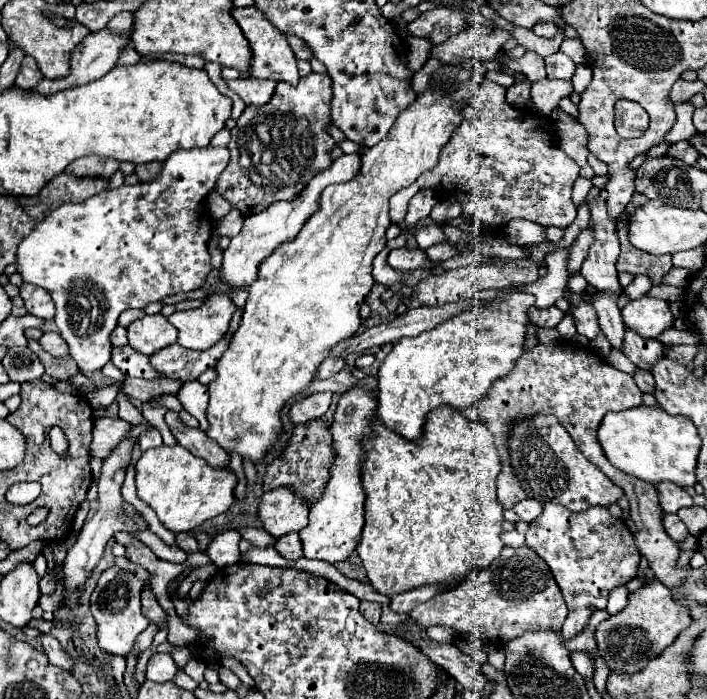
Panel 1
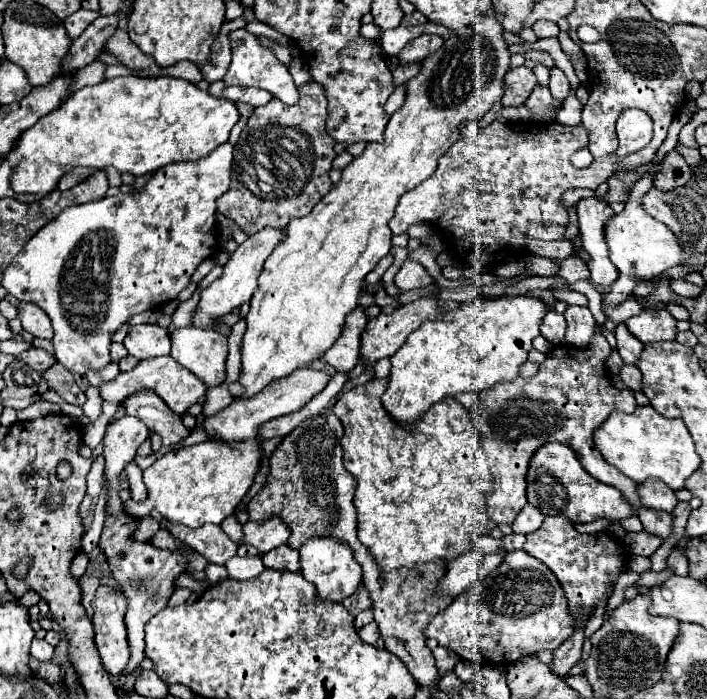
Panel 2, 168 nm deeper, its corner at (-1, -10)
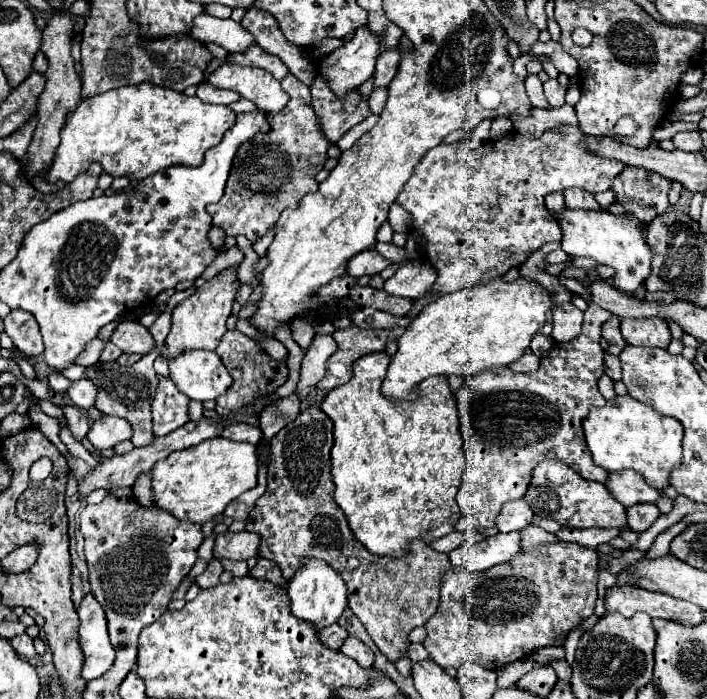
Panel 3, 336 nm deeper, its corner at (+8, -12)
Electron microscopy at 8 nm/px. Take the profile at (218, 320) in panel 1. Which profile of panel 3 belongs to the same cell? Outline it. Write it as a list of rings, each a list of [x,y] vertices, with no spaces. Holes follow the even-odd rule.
[[[189,352],[189,356],[181,356],[181,360],[173,360],[173,364],[169,364],[169,372],[171,372],[171,380],[175,382],[175,386],[191,400],[197,402],[207,402],[207,400],[217,400],[221,394],[225,394],[233,382],[233,378],[229,376],[227,368],[223,366],[221,358],[215,352]]]

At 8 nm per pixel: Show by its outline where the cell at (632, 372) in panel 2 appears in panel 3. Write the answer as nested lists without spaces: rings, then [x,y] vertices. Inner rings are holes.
[[[605,352],[605,374],[607,374],[611,380],[621,380],[619,356],[613,356],[613,354]]]

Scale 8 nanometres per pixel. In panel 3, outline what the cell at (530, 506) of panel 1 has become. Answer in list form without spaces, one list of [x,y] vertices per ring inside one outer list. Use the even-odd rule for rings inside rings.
[[[511,500],[501,508],[497,516],[497,530],[499,532],[513,532],[513,530],[523,530],[533,522],[533,510],[525,500]]]

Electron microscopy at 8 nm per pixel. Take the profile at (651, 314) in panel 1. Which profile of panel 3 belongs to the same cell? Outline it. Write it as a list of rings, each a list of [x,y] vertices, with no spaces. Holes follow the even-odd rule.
[[[621,320],[621,334],[631,346],[667,348],[671,342],[665,320]]]

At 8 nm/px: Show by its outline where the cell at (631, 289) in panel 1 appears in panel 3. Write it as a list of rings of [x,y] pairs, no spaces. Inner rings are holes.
[[[589,304],[581,334],[567,344],[553,344],[533,374],[509,374],[509,368],[503,366],[479,372],[463,382],[457,392],[457,408],[467,470],[457,492],[457,504],[461,514],[473,520],[471,528],[493,528],[503,504],[525,496],[531,472],[543,458],[565,462],[585,480],[607,480],[607,472],[593,462],[585,446],[581,422],[591,406],[605,404],[597,390],[597,378],[603,376],[601,326],[609,316],[613,314]]]

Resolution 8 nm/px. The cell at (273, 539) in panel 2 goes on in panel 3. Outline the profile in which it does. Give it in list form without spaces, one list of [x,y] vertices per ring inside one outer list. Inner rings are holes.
[[[251,532],[219,534],[213,548],[213,558],[221,560],[249,560],[257,554],[257,538]]]

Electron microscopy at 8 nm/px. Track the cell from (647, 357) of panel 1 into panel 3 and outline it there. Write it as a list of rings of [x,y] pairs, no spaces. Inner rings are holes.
[[[609,318],[605,324],[603,324],[603,338],[609,342],[609,344],[617,344],[617,346],[625,346],[625,340],[619,332],[619,318]]]

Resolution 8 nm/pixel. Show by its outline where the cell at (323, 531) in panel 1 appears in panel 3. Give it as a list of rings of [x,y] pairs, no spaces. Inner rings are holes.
[[[303,560],[301,570],[293,576],[293,580],[287,586],[287,596],[291,602],[291,614],[313,624],[317,630],[335,624],[347,606],[343,578],[339,576],[339,572],[333,572],[323,560]]]

